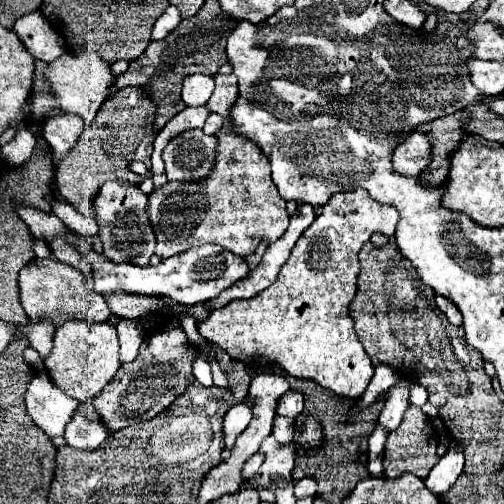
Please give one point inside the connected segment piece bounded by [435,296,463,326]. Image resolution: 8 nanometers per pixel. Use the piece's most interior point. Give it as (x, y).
(448, 308)

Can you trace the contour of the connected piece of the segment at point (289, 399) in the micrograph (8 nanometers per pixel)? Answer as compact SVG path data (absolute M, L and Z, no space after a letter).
M289 390L281 396L281 400L277 402L277 416L285 416L285 418L295 418L303 412L303 394Z

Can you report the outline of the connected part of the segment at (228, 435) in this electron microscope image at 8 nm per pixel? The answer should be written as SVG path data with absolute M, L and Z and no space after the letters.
M243 402L231 406L231 410L225 416L223 428L225 428L225 446L233 448L235 438L247 428L247 424L251 422L251 408Z

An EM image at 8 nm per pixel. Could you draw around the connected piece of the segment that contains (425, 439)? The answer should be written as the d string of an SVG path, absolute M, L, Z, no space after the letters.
M409 406L405 410L403 422L401 426L389 434L387 444L385 444L385 454L383 454L383 468L385 468L385 476L387 478L399 478L401 474L415 474L421 480L425 480L431 472L431 468L439 462L439 454L437 454L437 446L439 446L439 436L431 424L431 420L421 412L421 408L417 406Z

